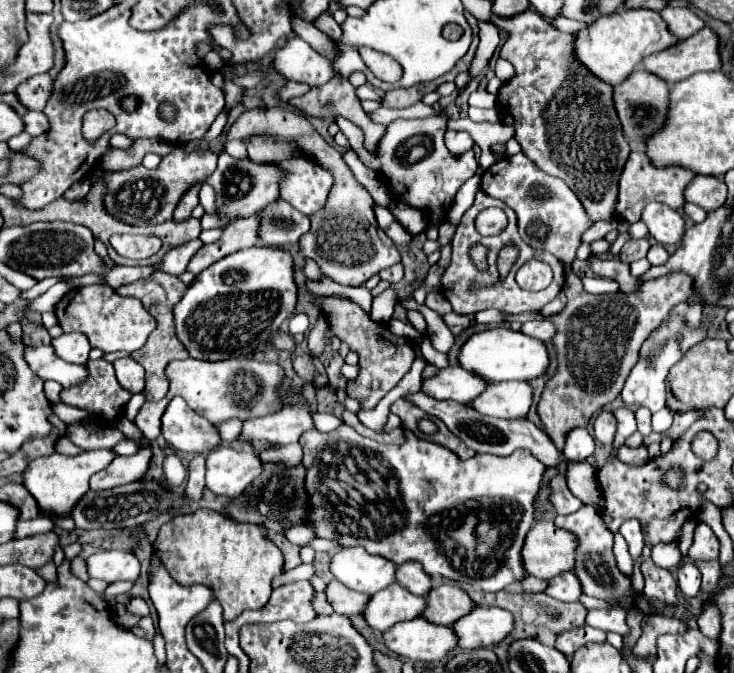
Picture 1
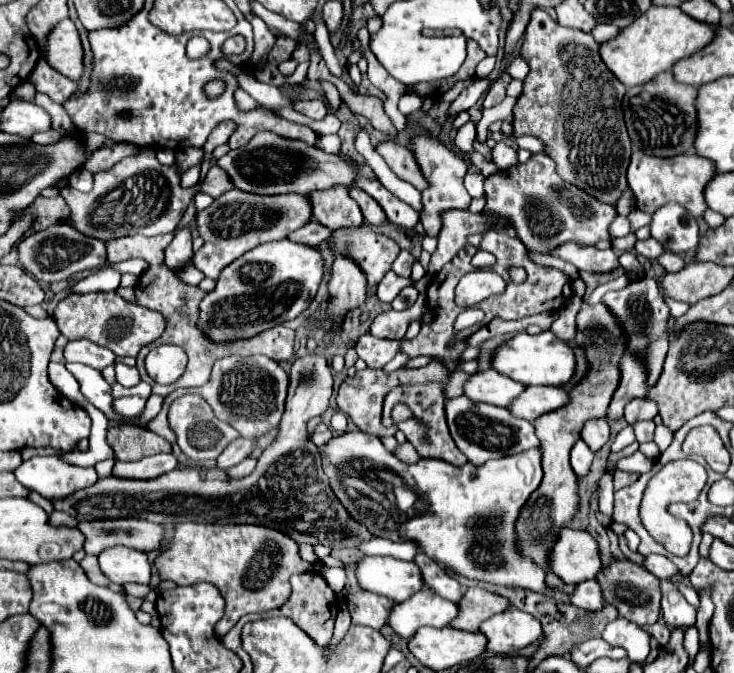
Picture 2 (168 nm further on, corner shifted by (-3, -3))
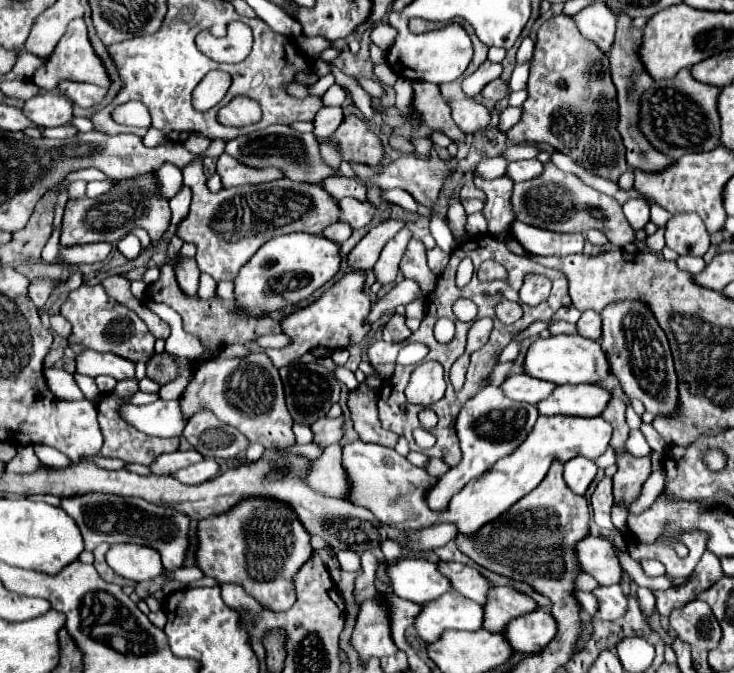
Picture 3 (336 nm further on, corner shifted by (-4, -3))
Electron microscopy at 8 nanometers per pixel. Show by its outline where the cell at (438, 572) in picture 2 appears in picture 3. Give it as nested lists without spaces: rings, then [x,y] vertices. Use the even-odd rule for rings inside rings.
[[[439,562],[439,566],[441,572],[449,576],[453,590],[457,590],[459,594],[463,594],[473,602],[485,604],[487,592],[491,590],[493,584],[479,570],[465,564],[449,564],[449,562]]]

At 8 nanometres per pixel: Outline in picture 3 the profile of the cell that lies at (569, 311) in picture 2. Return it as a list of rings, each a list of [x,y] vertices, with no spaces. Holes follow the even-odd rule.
[[[583,312],[579,322],[577,322],[577,328],[579,328],[579,334],[585,336],[585,338],[601,338],[601,316],[597,312]]]

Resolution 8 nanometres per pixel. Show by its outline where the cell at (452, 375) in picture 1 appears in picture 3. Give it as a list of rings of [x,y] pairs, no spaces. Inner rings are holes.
[[[519,374],[519,376],[509,376],[501,388],[505,390],[505,394],[513,400],[521,400],[521,402],[529,402],[529,404],[539,404],[541,400],[545,400],[557,386],[553,382],[545,382],[527,374]]]

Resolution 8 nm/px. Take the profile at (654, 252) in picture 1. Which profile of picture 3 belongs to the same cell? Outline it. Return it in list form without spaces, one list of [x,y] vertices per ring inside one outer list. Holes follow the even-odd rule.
[[[679,256],[677,266],[681,266],[681,270],[687,270],[691,274],[699,274],[705,268],[705,260],[695,258],[695,256]]]

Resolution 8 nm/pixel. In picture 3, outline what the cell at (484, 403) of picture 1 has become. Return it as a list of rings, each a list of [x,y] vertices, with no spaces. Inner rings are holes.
[[[565,384],[557,386],[545,402],[537,404],[539,414],[569,414],[569,416],[601,416],[611,400],[611,392],[599,384]]]

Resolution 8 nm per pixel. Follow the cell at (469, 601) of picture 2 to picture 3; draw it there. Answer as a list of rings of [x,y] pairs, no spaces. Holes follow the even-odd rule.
[[[511,586],[493,588],[489,602],[485,602],[485,628],[491,632],[501,632],[513,618],[537,610],[537,602]]]

